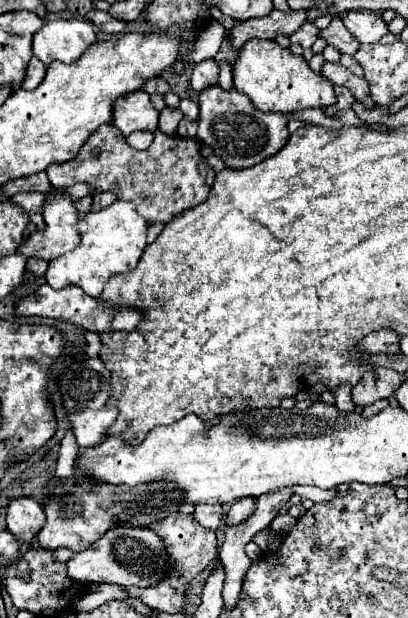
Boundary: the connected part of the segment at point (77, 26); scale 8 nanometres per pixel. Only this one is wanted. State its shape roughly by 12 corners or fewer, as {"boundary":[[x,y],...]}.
{"boundary":[[50,20],[34,36],[46,66],[76,62],[96,42],[88,20]]}

